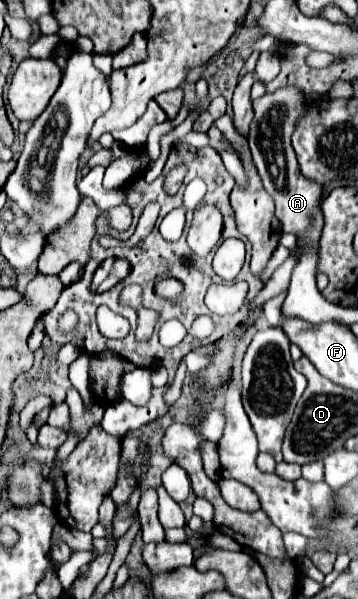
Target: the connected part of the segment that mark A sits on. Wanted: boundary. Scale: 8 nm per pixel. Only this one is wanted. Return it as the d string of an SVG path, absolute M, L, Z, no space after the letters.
M291 87L279 89L273 95L265 93L261 99L257 99L253 103L255 121L251 123L249 147L253 153L253 161L259 169L259 175L263 179L263 187L267 189L267 193L271 193L275 201L277 219L281 221L283 231L297 235L297 241L301 245L311 245L311 243L319 243L321 229L323 229L321 185L313 185L313 181L307 181L299 173L295 151L291 147L291 133L295 121L299 119L299 113L303 113L303 105L305 105L303 93Z

